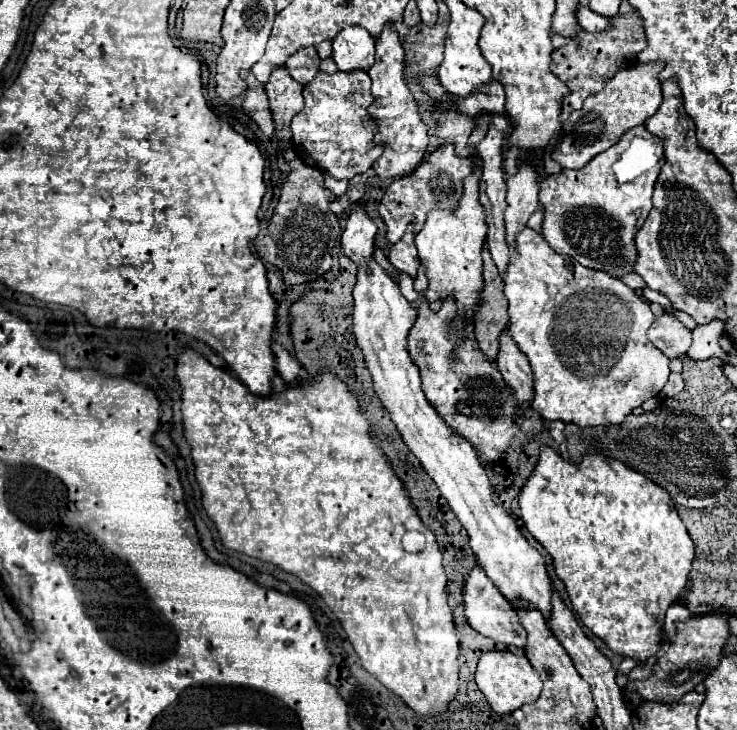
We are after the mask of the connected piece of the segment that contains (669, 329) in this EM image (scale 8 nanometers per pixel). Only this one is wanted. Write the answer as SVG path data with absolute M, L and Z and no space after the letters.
M667 314L653 322L653 326L649 328L649 338L669 358L685 356L693 342L691 332L677 318Z

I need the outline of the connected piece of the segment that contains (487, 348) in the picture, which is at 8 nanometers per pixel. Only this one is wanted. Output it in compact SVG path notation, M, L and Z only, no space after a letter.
M487 246L483 250L483 278L485 288L481 294L483 302L475 318L475 340L485 358L489 358L489 362L495 362L499 352L499 336L507 328L509 316L507 316L507 298L503 294L503 280L497 272L497 266L491 260Z

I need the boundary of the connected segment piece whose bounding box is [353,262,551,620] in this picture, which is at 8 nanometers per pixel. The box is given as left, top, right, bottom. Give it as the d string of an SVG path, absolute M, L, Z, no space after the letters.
M369 262L369 270L371 270L369 276L367 276L367 270L359 270L357 286L353 290L353 296L355 296L353 326L355 326L357 346L361 348L361 352L365 356L365 364L367 364L371 376L373 376L375 394L379 396L381 404L389 412L389 416L391 416L397 432L401 434L403 442L407 444L407 448L417 456L417 460L421 462L425 472L437 484L441 496L449 502L451 510L461 520L463 528L467 530L469 546L475 552L477 566L483 568L487 578L495 584L495 588L505 596L505 600L515 610L529 610L533 606L535 610L539 610L543 614L545 620L549 620L551 618L551 580L545 572L543 556L521 536L521 532L515 524L515 518L509 512L505 512L501 506L495 504L495 500L491 496L491 484L489 484L487 472L479 464L479 460L473 452L473 446L465 438L461 440L457 434L451 432L451 428L441 420L441 416L429 404L429 400L425 398L425 394L421 390L419 368L413 364L413 360L407 352L407 334L409 334L409 330L411 330L411 326L417 318L417 310L413 310L409 306L405 296L399 292L399 286L385 274L385 270L377 262Z

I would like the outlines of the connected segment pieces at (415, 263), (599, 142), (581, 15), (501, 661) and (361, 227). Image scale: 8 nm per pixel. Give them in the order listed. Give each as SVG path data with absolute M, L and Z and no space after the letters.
M409 224L406 234L403 235L397 244L391 246L389 262L397 268L397 272L415 278L417 270L419 270L419 258L417 258L417 250L415 250L414 243L416 233L414 233L412 227L414 227L413 224Z
M647 62L647 64L633 64L621 72L617 72L607 84L605 90L589 96L583 102L583 108L573 112L563 122L563 140L553 152L553 160L561 164L561 168L581 168L585 166L593 156L599 152L611 148L619 142L619 138L643 124L647 118L651 118L657 108L661 106L661 84L659 84L659 72L665 68L665 62Z
M577 6L577 22L583 30L589 30L589 32L597 32L597 30L605 30L607 26L607 20L599 14L595 14L589 6Z
M509 650L485 652L479 658L475 682L495 714L509 714L521 708L523 704L535 702L541 694L541 680L537 678L537 672L533 672L533 666L529 666L529 660L525 658L525 654L513 654Z
M357 204L347 216L347 228L341 236L341 250L347 258L351 258L357 266L367 268L367 262L373 258L373 242L375 242L377 226L365 214L365 210Z

